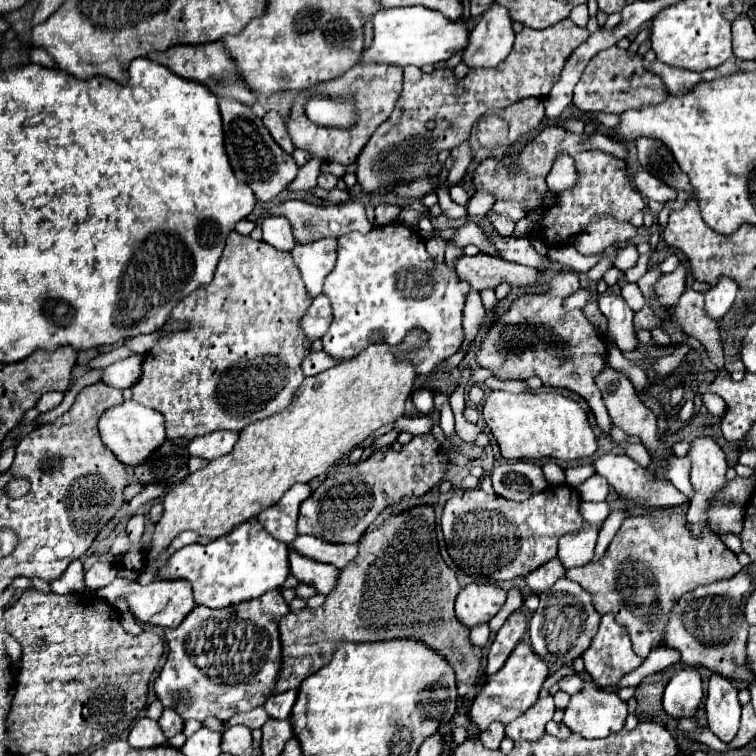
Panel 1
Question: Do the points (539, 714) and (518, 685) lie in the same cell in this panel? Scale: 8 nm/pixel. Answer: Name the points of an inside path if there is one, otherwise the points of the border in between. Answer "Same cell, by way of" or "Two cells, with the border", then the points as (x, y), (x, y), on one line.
Two cells, with the border (505, 726), (514, 721), (514, 719), (521, 717), (522, 713), (528, 711), (530, 707), (533, 707), (539, 696)

